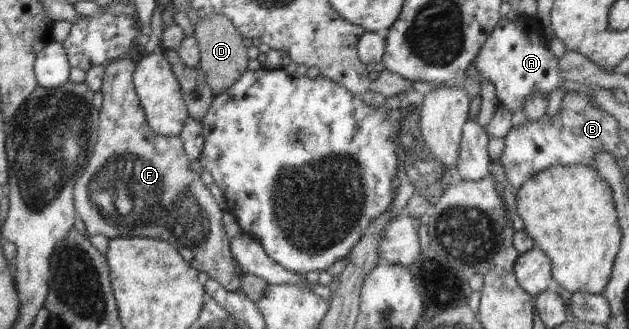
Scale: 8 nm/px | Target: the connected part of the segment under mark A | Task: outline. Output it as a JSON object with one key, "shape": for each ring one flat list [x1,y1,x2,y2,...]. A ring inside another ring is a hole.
{"shape":[[501,17,492,30,478,55,465,72,465,77,473,80,490,80,495,89,499,104,506,106,512,113,524,110,524,104,535,93,551,95,557,88,562,90,565,80,561,78,558,59,550,48,541,41,541,36,529,26,529,34,519,19]]}

